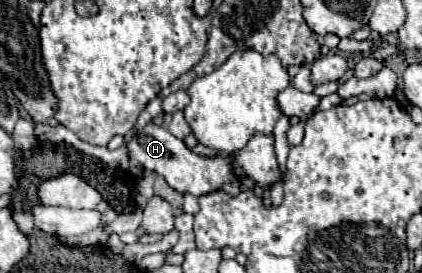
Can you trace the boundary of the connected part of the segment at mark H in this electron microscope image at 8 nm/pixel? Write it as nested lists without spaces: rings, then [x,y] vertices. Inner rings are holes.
[[[147,123],[143,129],[135,133],[127,141],[127,155],[131,161],[137,161],[145,171],[155,171],[157,175],[165,177],[167,185],[177,189],[179,193],[191,193],[195,197],[201,197],[205,193],[211,193],[215,189],[221,189],[227,181],[237,179],[231,173],[231,161],[229,157],[201,157],[195,155],[191,149],[185,147],[181,139],[171,135],[167,129],[155,123]]]

